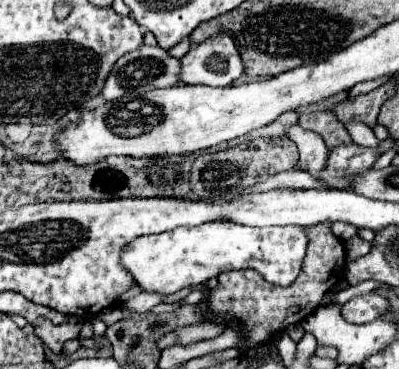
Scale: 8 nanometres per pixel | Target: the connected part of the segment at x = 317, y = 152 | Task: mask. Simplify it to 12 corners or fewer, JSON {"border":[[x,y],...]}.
{"border":[[299,124],[285,136],[299,148],[299,168],[319,178],[329,148],[317,132]]}

